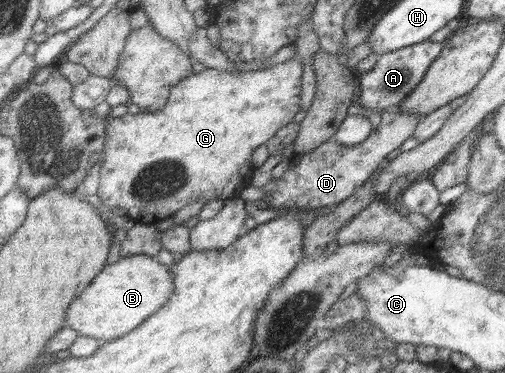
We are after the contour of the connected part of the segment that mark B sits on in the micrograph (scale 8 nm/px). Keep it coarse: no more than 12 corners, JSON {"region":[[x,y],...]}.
{"region":[[123,257],[72,302],[65,326],[108,343],[174,294],[170,266]]}

